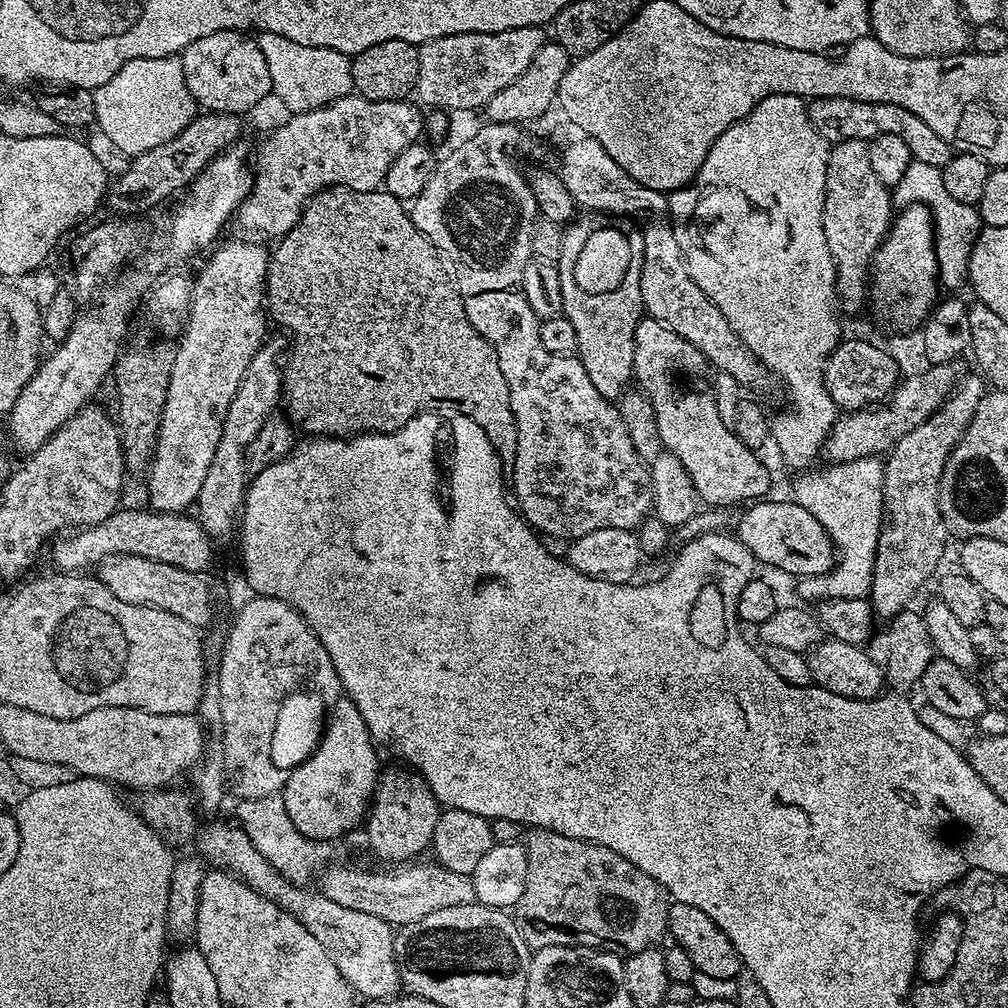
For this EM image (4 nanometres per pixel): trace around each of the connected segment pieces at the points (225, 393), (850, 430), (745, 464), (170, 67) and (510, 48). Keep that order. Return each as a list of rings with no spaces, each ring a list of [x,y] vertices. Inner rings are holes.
[[[247,239],[226,240],[192,280],[192,297],[182,324],[184,337],[175,345],[176,357],[170,370],[166,406],[160,415],[156,450],[146,472],[153,512],[183,513],[195,505],[222,438],[226,410],[230,410],[230,402],[238,394],[250,358],[266,340],[264,283],[268,277],[269,249]]]
[[[959,359],[931,365],[924,374],[918,374],[917,377],[903,377],[887,400],[875,406],[861,408],[858,412],[844,412],[832,425],[830,434],[824,440],[823,455],[828,455],[827,459],[831,463],[841,464],[891,452],[900,439],[914,430],[914,426],[922,426],[922,422],[930,418],[930,414],[944,405],[945,400],[952,395],[953,388],[966,375],[964,363],[963,359]]]
[[[642,318],[638,322],[638,330],[634,330],[632,370],[639,391],[644,393],[650,406],[654,406],[654,418],[658,420],[658,434],[664,443],[664,452],[682,462],[686,474],[690,474],[690,482],[694,482],[694,490],[705,505],[728,510],[731,504],[743,505],[769,495],[768,487],[772,484],[772,476],[768,473],[767,466],[756,457],[759,455],[753,449],[747,448],[735,432],[722,423],[722,418],[718,415],[716,395],[712,389],[714,380],[710,375],[710,365],[697,348],[686,342],[686,338],[674,334],[674,330],[670,330],[662,322]]]
[[[179,55],[128,60],[110,82],[94,89],[92,97],[95,127],[128,158],[170,142],[198,115],[198,105],[186,86]]]
[[[522,26],[501,32],[467,32],[466,34],[450,34],[442,38],[427,40],[425,44],[419,45],[418,82],[414,93],[415,99],[425,109],[447,110],[452,114],[468,112],[471,108],[483,109],[499,91],[505,90],[511,83],[514,83],[522,72],[530,66],[534,56],[542,50],[546,43],[544,32],[543,27]]]

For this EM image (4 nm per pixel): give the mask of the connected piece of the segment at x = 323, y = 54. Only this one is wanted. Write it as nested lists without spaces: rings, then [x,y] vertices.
[[[260,32],[255,42],[270,69],[271,95],[277,96],[289,108],[289,113],[318,110],[338,98],[353,95],[352,61],[338,50],[298,46],[298,42],[290,42],[290,38],[282,38],[282,34],[273,32]]]

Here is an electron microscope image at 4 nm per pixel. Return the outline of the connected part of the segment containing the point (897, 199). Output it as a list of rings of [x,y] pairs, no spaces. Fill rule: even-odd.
[[[912,160],[902,174],[901,181],[892,190],[893,205],[897,209],[912,204],[924,204],[930,210],[933,221],[933,235],[936,238],[936,261],[939,264],[939,281],[945,288],[964,286],[968,276],[970,254],[974,242],[982,231],[979,212],[975,205],[958,202],[946,191],[942,179],[943,169]]]

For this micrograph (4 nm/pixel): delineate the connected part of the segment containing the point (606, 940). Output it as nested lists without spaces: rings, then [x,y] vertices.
[[[545,828],[528,832],[526,847],[526,890],[518,898],[514,919],[529,949],[570,946],[631,954],[665,939],[668,892],[650,874],[638,870],[634,862],[622,858],[622,854]]]

